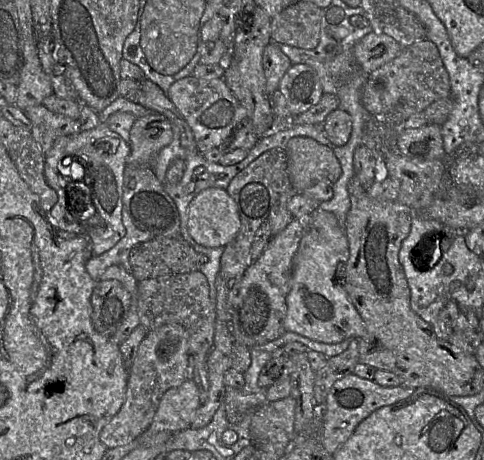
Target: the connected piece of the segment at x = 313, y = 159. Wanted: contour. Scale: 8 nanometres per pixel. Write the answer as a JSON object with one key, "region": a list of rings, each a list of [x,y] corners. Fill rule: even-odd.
{"region":[[[294,137],[286,146],[287,171],[297,192],[318,182],[333,185],[342,174],[342,167],[333,150],[309,137]]]}

